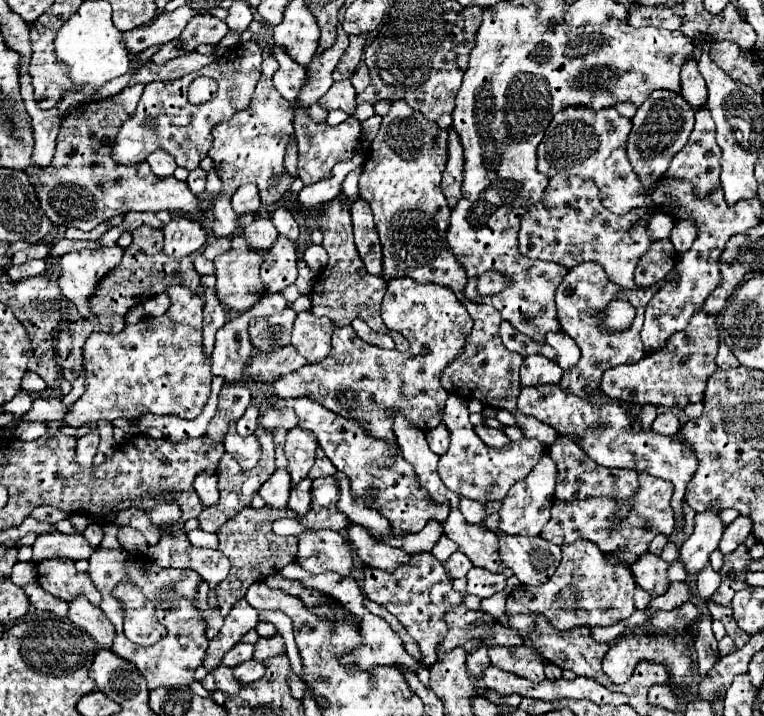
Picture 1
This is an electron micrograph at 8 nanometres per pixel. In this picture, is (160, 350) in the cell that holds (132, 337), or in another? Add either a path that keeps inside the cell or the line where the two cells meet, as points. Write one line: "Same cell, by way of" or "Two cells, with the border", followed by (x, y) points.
Same cell, by way of (145, 348)

